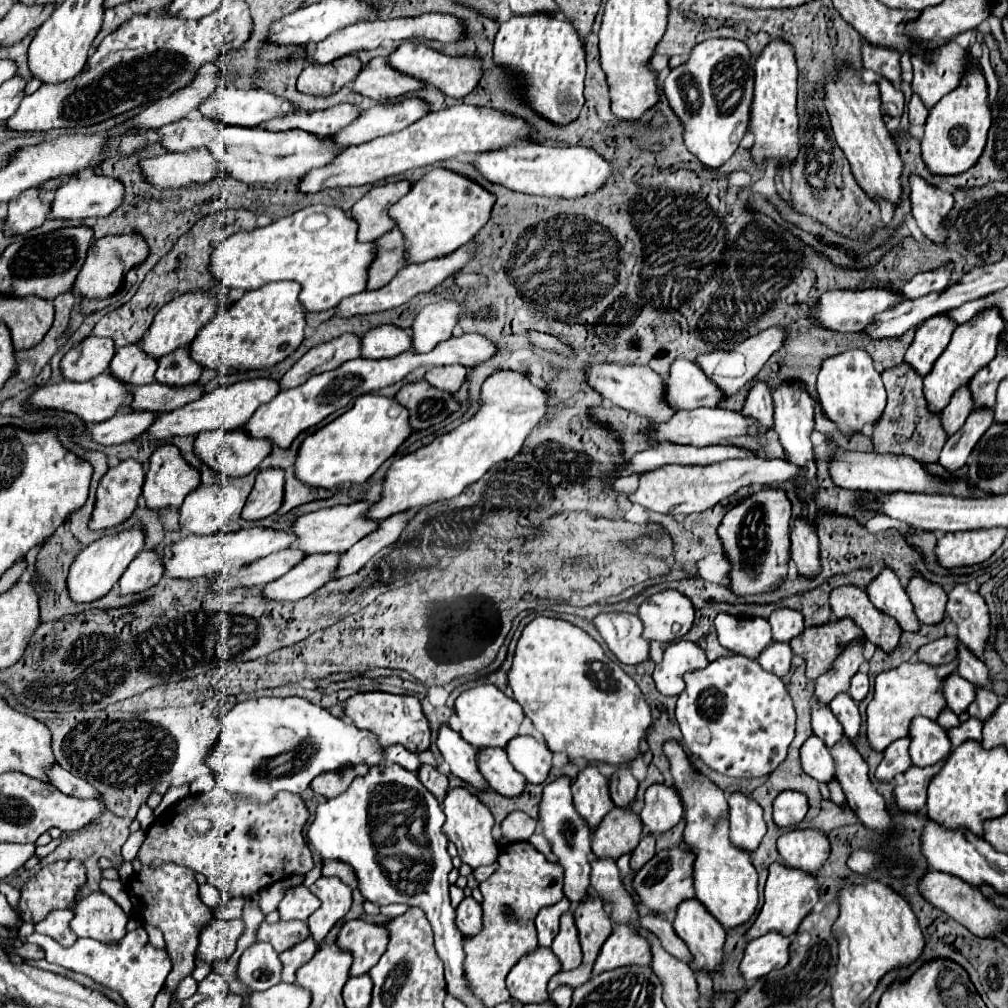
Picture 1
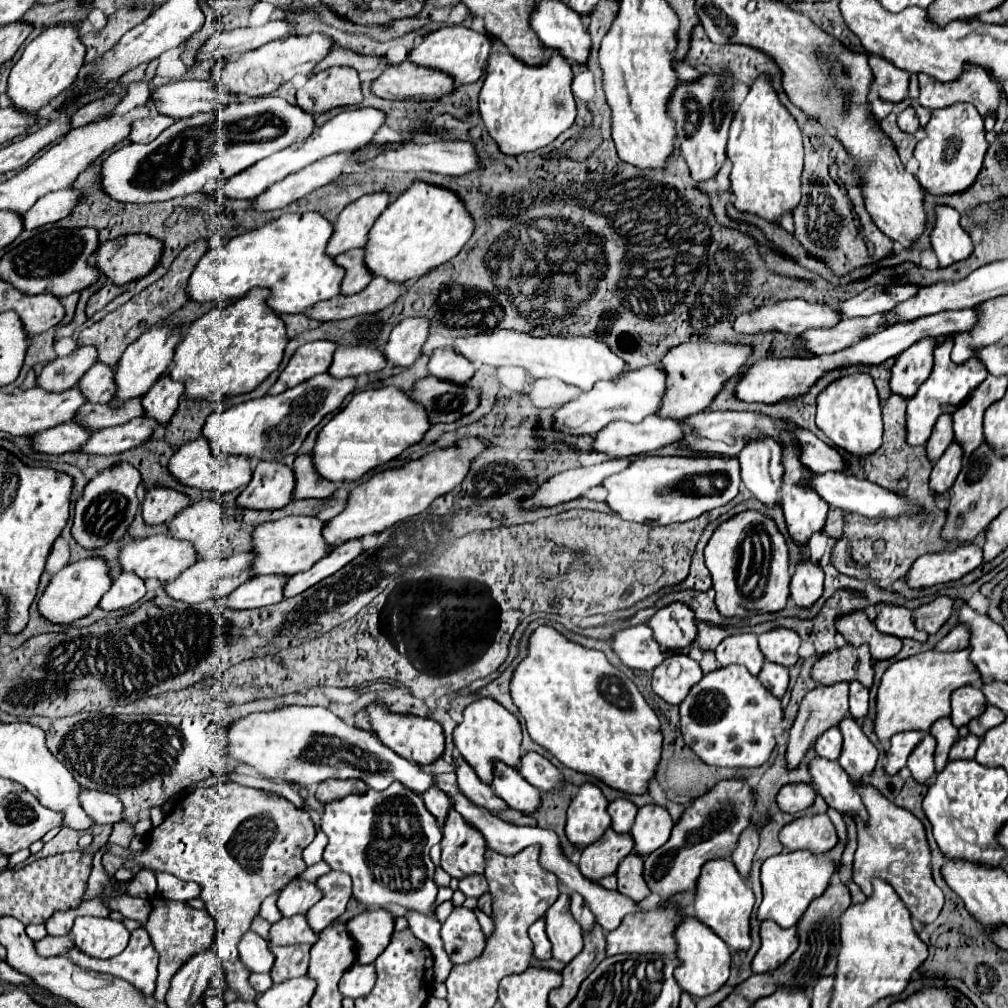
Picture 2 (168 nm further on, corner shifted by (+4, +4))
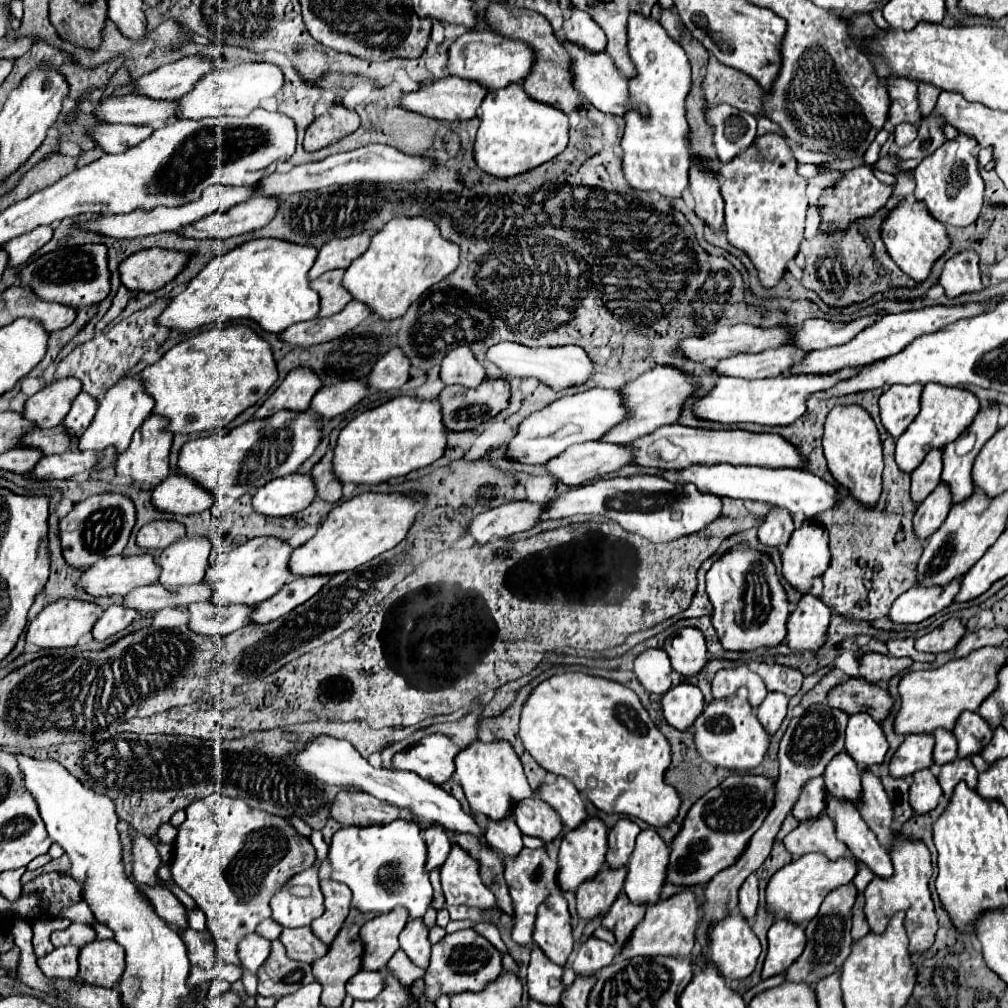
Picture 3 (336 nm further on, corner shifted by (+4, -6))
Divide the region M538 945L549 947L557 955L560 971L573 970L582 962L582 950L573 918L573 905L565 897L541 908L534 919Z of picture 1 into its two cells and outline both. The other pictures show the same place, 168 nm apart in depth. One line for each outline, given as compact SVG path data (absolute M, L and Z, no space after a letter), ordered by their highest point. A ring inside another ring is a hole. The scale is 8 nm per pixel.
M565 897L561 901L558 901L558 903L541 908L537 918L534 919L538 933L538 945L551 947L553 938L558 933L561 916L570 909L573 909L573 905Z
M573 909L561 916L557 936L553 938L550 948L561 964L560 971L570 971L581 965L582 950L574 923Z

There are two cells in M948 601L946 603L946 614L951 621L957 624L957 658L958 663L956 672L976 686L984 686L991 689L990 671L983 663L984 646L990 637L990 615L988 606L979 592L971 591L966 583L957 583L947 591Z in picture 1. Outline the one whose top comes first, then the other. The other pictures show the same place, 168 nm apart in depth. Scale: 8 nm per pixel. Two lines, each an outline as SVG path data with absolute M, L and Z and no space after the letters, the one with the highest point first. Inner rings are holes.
M966 583L953 585L947 595L945 616L957 624L957 639L982 660L984 646L991 634L990 612L985 600Z
M957 639L957 658L958 663L956 672L976 686L984 686L986 689L991 689L990 671L982 660L977 658L973 652L964 645L961 640Z

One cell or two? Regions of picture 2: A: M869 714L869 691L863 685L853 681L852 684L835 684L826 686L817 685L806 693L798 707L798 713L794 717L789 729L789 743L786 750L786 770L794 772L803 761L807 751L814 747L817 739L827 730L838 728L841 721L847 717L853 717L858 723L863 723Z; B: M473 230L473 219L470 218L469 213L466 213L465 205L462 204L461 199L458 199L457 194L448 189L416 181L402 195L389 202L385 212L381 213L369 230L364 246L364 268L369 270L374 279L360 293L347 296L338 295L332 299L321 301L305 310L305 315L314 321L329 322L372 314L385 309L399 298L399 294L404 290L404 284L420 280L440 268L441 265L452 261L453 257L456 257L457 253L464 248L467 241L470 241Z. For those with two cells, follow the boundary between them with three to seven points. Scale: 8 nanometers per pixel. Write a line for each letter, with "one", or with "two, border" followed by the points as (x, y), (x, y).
A: two, border (849, 684), (847, 702), (850, 716)
B: two, border (374, 278), (381, 276), (390, 282), (403, 284)

